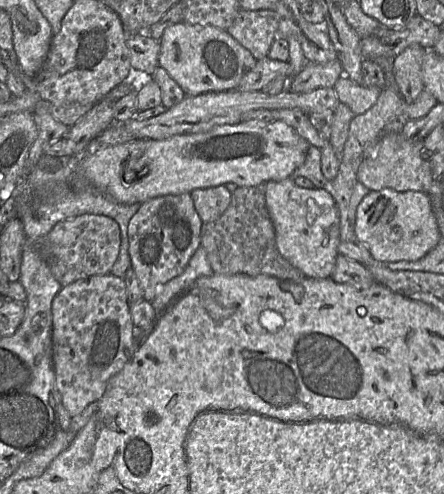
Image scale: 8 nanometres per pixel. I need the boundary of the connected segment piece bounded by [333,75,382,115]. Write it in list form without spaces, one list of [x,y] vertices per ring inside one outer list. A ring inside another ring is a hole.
[[[341,76],[333,86],[340,103],[347,105],[355,115],[362,114],[377,101],[382,88],[358,85],[347,76]]]

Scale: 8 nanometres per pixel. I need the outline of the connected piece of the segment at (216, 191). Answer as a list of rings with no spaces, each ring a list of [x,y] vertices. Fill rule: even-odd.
[[[218,185],[195,189],[189,194],[200,219],[206,223],[219,218],[225,212],[231,202],[232,191],[225,185]]]

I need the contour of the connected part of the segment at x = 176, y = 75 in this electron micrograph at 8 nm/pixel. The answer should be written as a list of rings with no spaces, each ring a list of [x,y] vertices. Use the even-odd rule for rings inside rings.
[[[181,21],[167,27],[159,42],[158,65],[168,72],[187,96],[235,90],[257,61],[226,30],[211,25],[192,25]]]

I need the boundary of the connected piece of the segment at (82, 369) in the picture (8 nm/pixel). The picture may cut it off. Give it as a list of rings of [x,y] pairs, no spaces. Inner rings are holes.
[[[110,273],[93,275],[63,286],[52,301],[52,347],[56,387],[71,417],[90,403],[99,401],[112,376],[126,364],[136,348],[134,323],[130,313],[124,278]]]

